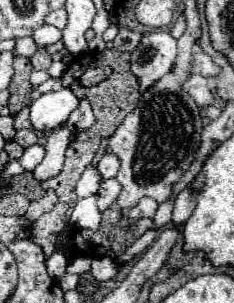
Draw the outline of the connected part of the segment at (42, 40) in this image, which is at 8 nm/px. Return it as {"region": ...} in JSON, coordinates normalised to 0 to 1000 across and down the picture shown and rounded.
{"region":[[[184,79],[175,92],[158,92],[141,106],[141,132],[158,139],[158,152],[209,152],[209,145],[235,145],[261,132],[261,99],[235,92],[235,86],[209,86],[209,79]]]}

